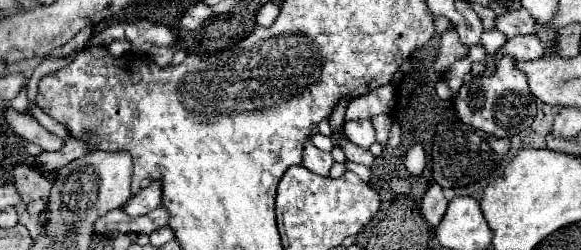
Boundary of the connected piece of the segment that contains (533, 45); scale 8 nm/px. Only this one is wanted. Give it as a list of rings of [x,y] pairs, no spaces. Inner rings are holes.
[[[533,34],[529,36],[515,36],[511,40],[507,40],[489,60],[487,70],[483,72],[485,76],[491,76],[495,72],[495,64],[503,58],[503,56],[511,56],[513,60],[539,60],[543,56],[543,46],[539,44],[539,38],[535,38]]]

